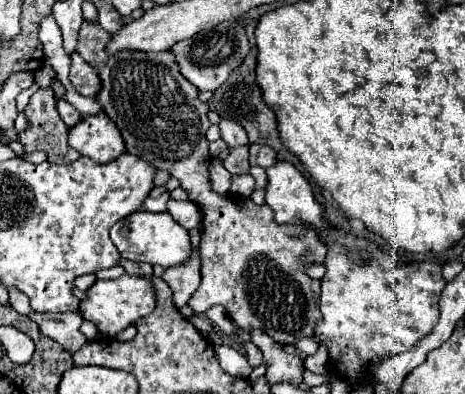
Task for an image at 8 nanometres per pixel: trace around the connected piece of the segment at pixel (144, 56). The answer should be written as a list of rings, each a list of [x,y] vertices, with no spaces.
[[[83,20],[79,28],[77,52],[91,64],[101,78],[101,90],[95,100],[101,104],[103,112],[117,124],[123,134],[129,154],[145,158],[155,168],[169,172],[181,182],[181,188],[189,194],[189,200],[195,202],[203,212],[203,234],[201,234],[201,286],[187,302],[195,314],[203,314],[207,308],[221,304],[227,310],[227,316],[243,330],[261,330],[269,334],[279,344],[295,344],[301,338],[313,338],[315,326],[321,320],[319,312],[319,280],[307,276],[309,264],[321,264],[327,256],[327,246],[319,238],[317,230],[307,224],[277,224],[273,212],[267,204],[257,206],[249,198],[233,200],[229,194],[219,194],[211,188],[209,180],[209,140],[205,138],[207,128],[211,126],[207,114],[209,106],[197,98],[197,88],[177,70],[173,62],[173,52],[139,52],[139,50],[121,50],[113,58],[105,58],[105,46],[109,44],[111,34],[103,30],[97,20]]]

